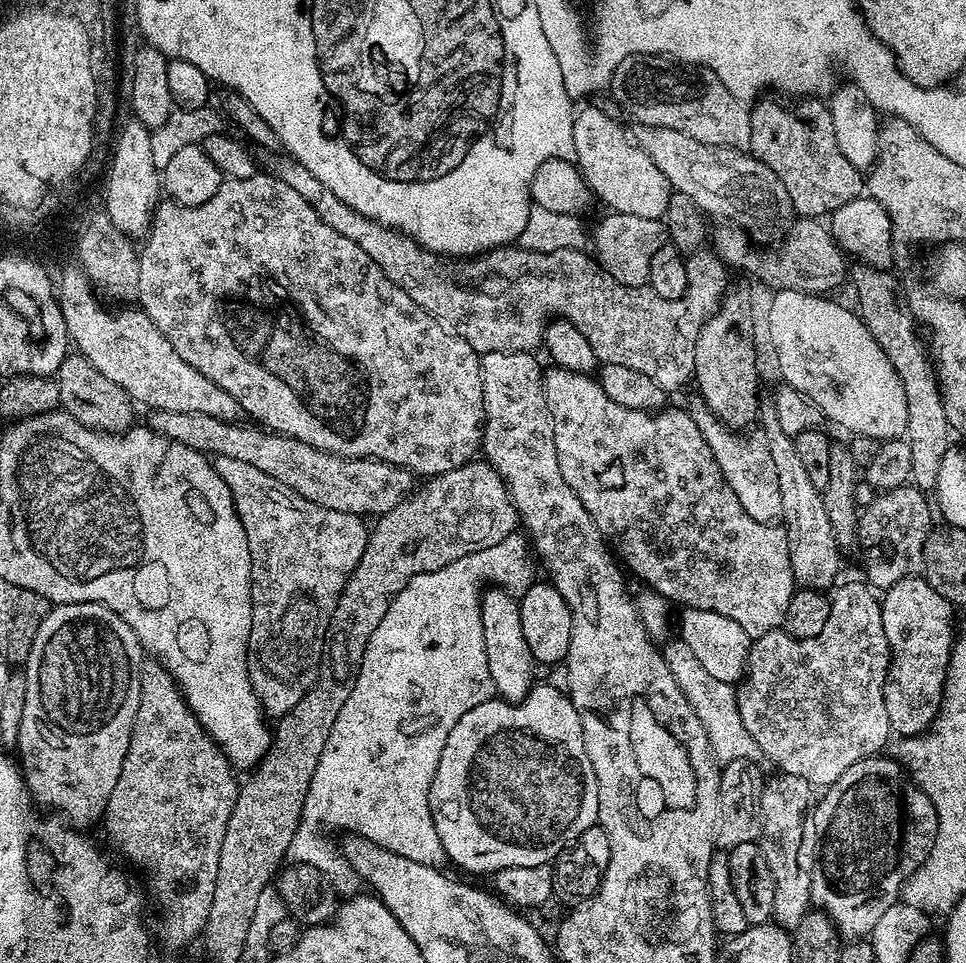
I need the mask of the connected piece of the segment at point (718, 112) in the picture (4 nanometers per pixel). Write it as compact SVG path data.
M634 54L618 62L612 75L610 96L621 113L625 117L633 116L636 124L682 130L682 134L690 134L698 142L723 148L750 149L749 105L734 98L722 86L722 78L709 68L674 66L671 59L662 56Z

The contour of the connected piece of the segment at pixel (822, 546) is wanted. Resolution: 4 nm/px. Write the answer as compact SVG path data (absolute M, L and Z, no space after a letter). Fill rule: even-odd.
M770 402L761 403L758 424L766 434L766 442L774 458L774 470L778 474L778 490L782 490L782 518L788 537L790 566L797 585L817 590L831 589L837 583L836 575L840 572L842 550L836 545L834 530L830 526L830 514L824 505L823 491L810 482L795 439L788 436L786 430L782 430L778 414L774 414L774 406Z

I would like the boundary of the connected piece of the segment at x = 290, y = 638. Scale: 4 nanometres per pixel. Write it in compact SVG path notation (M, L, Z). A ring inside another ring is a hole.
M225 456L215 457L216 472L226 482L226 486L232 495L232 501L236 507L238 518L242 522L242 530L246 530L246 542L250 546L250 578L252 579L252 621L250 622L250 638L248 639L248 673L250 682L254 686L254 694L260 700L260 706L269 717L279 718L285 716L308 691L312 689L312 684L320 674L320 661L324 654L324 639L326 630L330 626L330 618L334 614L334 606L344 589L344 583L358 566L362 554L366 550L366 542L370 531L369 525L361 517L343 512L342 510L330 510L326 506L318 506L302 494L290 490L290 486L282 486L278 478L270 478L270 474L262 474L255 466L250 466L250 462L238 462L238 458L226 458Z

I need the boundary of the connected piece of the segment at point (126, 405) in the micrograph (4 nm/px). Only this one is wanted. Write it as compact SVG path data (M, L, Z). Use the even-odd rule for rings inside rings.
M70 354L59 368L56 379L59 384L59 407L84 426L108 433L121 433L133 427L136 406L132 397L84 356Z

